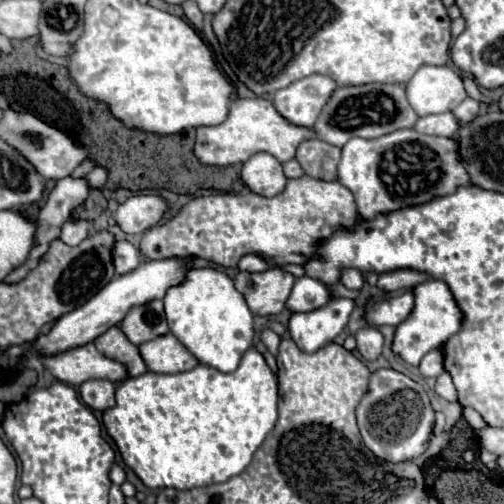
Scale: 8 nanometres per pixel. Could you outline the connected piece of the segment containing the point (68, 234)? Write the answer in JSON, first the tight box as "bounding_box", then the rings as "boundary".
{"bounding_box":[60,220,88,246],"boundary":[[[68,220],[62,226],[60,240],[68,246],[78,246],[88,236],[88,222],[86,220]]]}

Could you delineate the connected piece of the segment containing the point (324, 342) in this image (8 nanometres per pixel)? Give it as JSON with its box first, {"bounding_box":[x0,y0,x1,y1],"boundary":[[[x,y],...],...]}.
{"bounding_box":[290,298,354,352],"boundary":[[[334,298],[326,306],[312,312],[296,312],[290,318],[290,338],[304,352],[316,352],[334,342],[334,338],[344,330],[350,314],[354,310],[354,300]]]}

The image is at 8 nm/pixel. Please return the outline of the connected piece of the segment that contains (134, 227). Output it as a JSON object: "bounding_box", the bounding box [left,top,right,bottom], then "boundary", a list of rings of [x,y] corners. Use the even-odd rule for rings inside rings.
{"bounding_box":[114,196,168,234],"boundary":[[[132,196],[118,206],[114,212],[116,224],[126,234],[138,234],[158,224],[166,212],[168,204],[160,196]]]}

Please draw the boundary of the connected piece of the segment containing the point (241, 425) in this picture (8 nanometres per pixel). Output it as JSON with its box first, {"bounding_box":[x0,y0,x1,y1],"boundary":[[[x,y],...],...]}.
{"bounding_box":[104,348,276,490],"boundary":[[[250,348],[242,356],[236,372],[230,374],[198,364],[188,372],[146,372],[120,382],[116,390],[116,406],[104,412],[104,426],[116,442],[124,462],[148,488],[190,490],[196,486],[226,482],[250,464],[252,454],[276,424],[276,402],[276,376],[264,362],[264,356],[256,348]]]}

